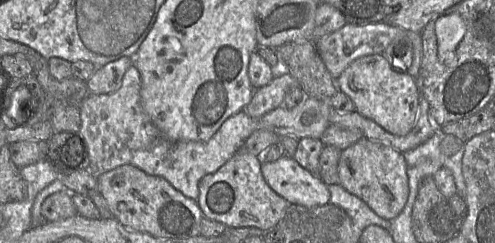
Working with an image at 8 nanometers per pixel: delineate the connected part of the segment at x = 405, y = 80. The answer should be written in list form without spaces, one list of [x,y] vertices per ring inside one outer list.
[[[374,54],[354,60],[337,78],[337,87],[354,103],[356,111],[373,120],[387,132],[407,135],[418,118],[419,94],[408,72],[398,72],[383,54]]]

